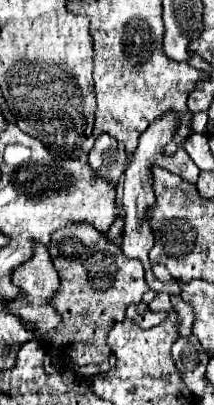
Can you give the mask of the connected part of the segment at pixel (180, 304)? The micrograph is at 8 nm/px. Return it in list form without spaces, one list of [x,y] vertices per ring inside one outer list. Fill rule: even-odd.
[[[170,295],[171,302],[176,305],[176,311],[180,311],[180,327],[178,333],[180,335],[188,335],[190,327],[192,327],[192,307],[184,305],[184,301],[179,295]]]

